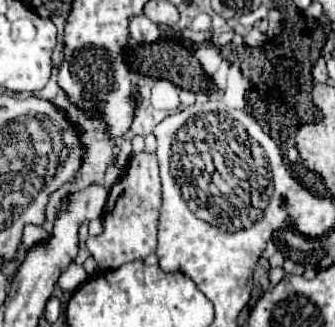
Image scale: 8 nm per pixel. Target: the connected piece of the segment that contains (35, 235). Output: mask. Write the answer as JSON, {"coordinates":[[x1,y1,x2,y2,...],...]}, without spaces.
{"coordinates":[[26,225,26,227,24,227,22,245,24,245,26,249,30,249,34,243,38,243,38,241,42,241,42,239,46,239,46,237,48,237,48,233,46,233,42,227,38,227,38,225]]}

